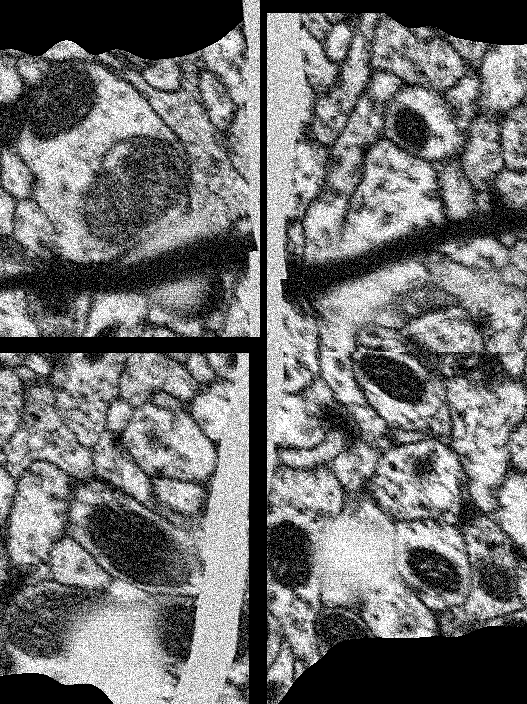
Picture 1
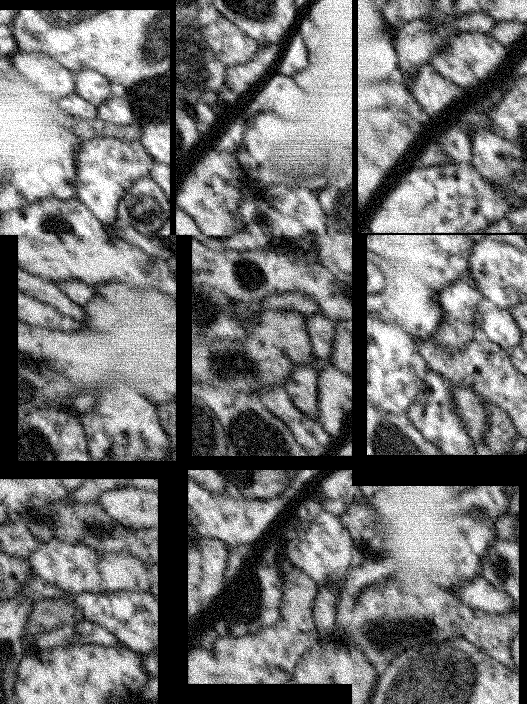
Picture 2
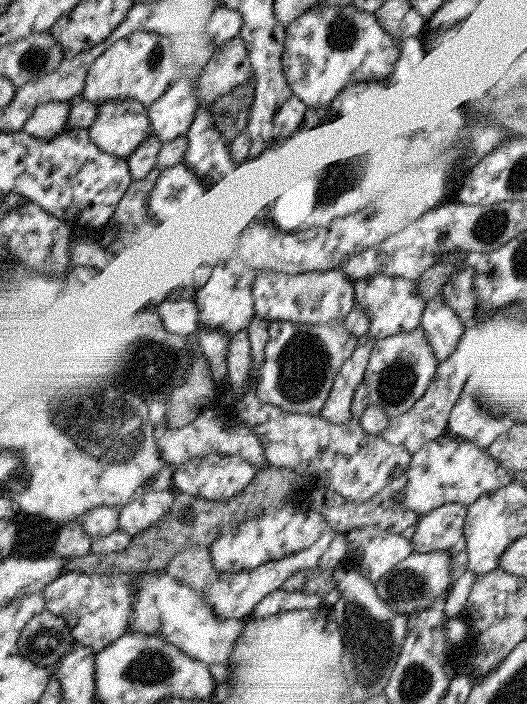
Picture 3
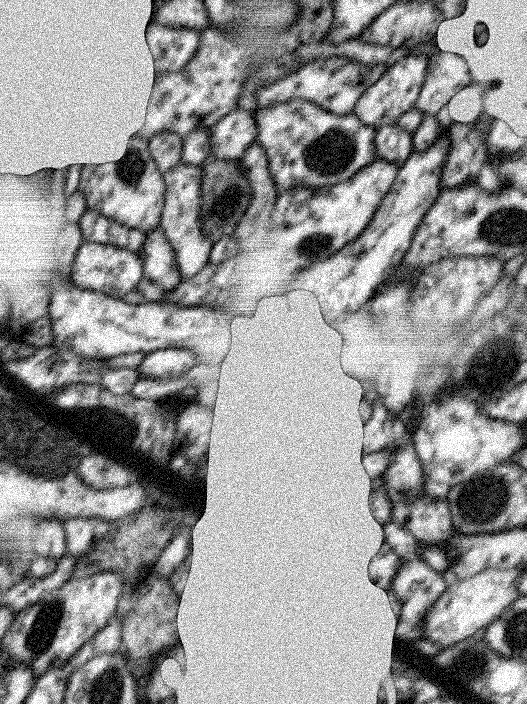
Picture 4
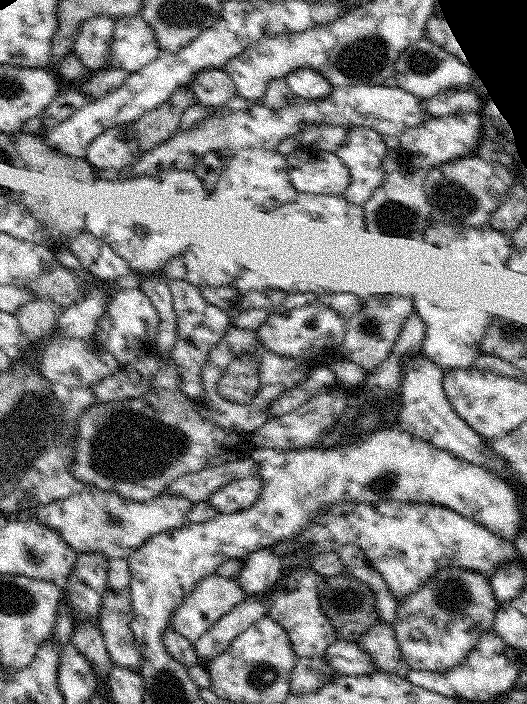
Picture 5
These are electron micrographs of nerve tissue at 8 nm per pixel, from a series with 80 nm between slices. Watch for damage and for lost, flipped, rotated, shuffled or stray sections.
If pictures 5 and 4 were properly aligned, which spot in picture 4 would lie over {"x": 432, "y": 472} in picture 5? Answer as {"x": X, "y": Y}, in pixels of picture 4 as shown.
{"x": 367, "y": 255}

